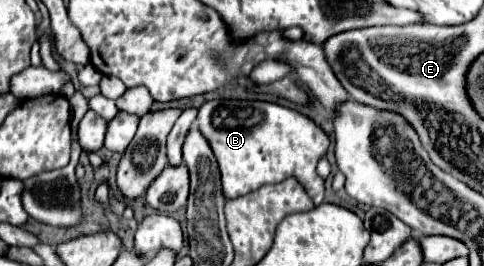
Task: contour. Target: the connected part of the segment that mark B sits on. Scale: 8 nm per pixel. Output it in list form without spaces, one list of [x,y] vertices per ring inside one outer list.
[[[214,99],[200,107],[198,129],[210,143],[220,165],[226,199],[236,199],[266,183],[296,177],[316,205],[324,201],[324,179],[318,177],[316,163],[326,153],[330,139],[300,111],[270,101]]]

